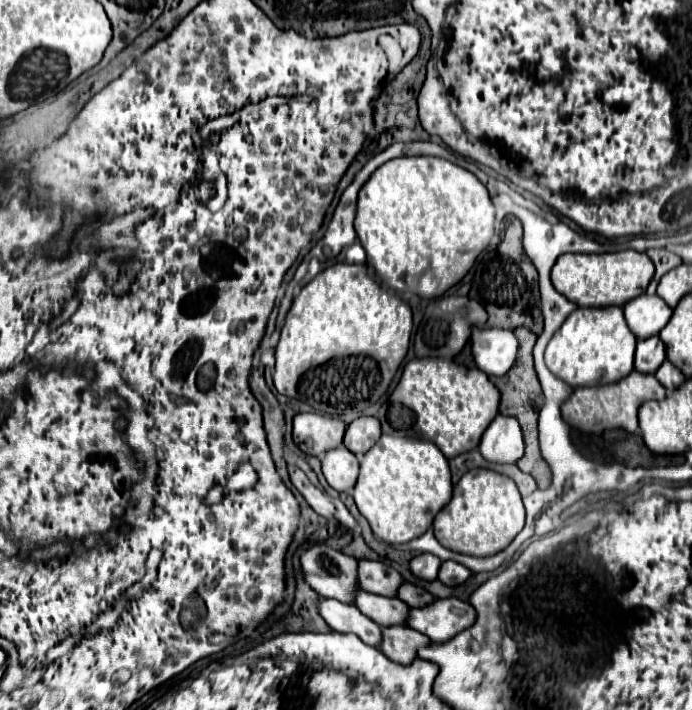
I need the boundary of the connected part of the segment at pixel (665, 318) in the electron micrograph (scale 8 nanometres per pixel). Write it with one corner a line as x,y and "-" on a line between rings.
641,294
629,300
625,306
625,320
637,338
649,338
659,334
669,322
673,310
665,304
663,298

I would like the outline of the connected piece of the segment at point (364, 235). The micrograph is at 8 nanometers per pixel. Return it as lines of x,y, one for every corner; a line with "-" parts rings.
405,156
379,166
359,190
355,230
367,252
367,266
393,290
435,298
455,286
473,266
495,232
495,208
487,188
465,168
437,156

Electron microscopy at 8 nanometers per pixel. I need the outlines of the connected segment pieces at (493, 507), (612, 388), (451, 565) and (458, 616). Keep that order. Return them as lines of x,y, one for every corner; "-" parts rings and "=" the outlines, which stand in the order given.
475,468
463,474
463,478
453,488
451,502
435,516
433,522
435,538
445,548
469,556
497,554
497,550
509,546
509,542
523,530
523,526
525,508
517,484
509,476
487,468
=
633,370
629,376
619,382
591,388
575,388
573,394
561,404
561,414
567,424
579,428
583,432
603,432
611,428
623,428
627,432
637,430
637,410
645,400
665,398
665,388
653,374
641,374
=
453,560
443,562
443,564
441,564
441,570
439,570
439,580
441,580
443,584
447,584
447,586
459,586
459,584
463,584
469,576
471,576
469,568
465,568
463,564
453,562
=
437,598
429,606
411,608
407,614
407,626
429,636
433,642
445,642
473,622
473,606
457,598

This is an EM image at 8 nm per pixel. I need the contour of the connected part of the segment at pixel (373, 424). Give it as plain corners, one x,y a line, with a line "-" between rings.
359,416
357,420
353,420
347,430
345,430
345,438
343,444
357,456
365,454
381,436
381,424
377,418
373,416

